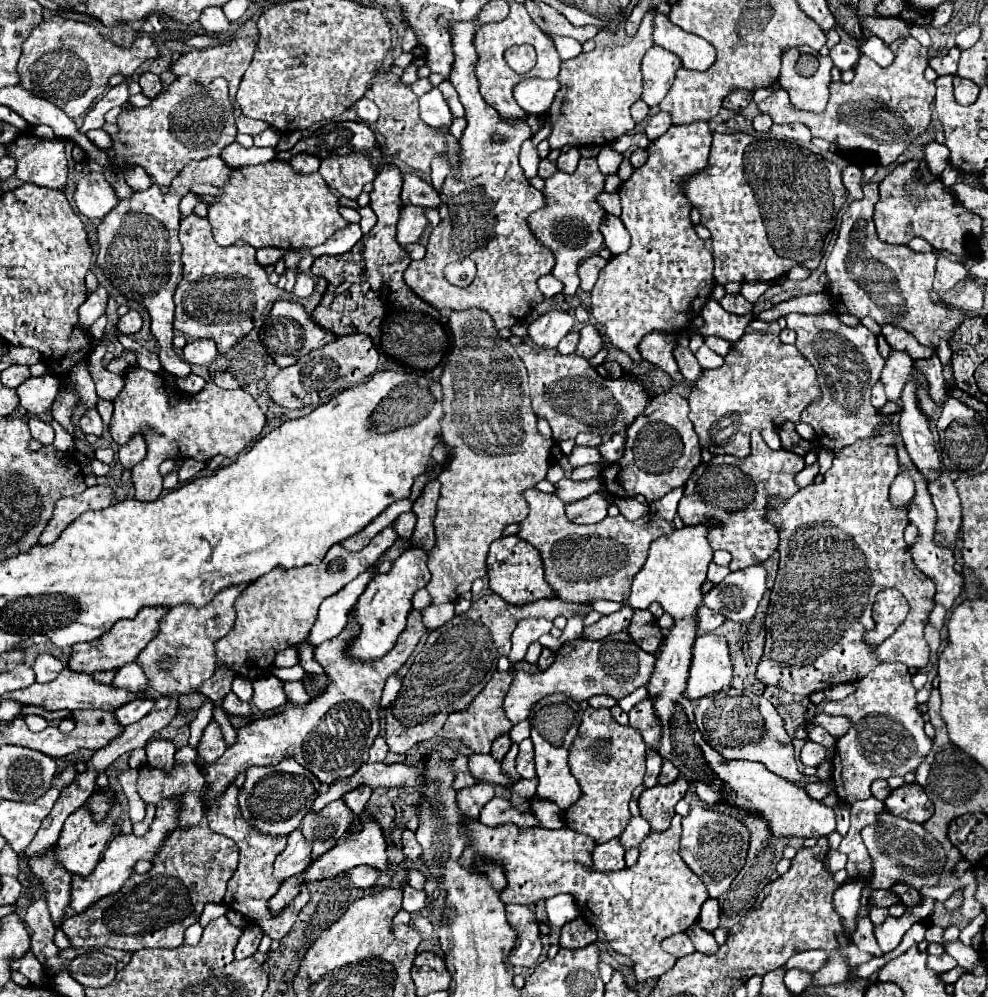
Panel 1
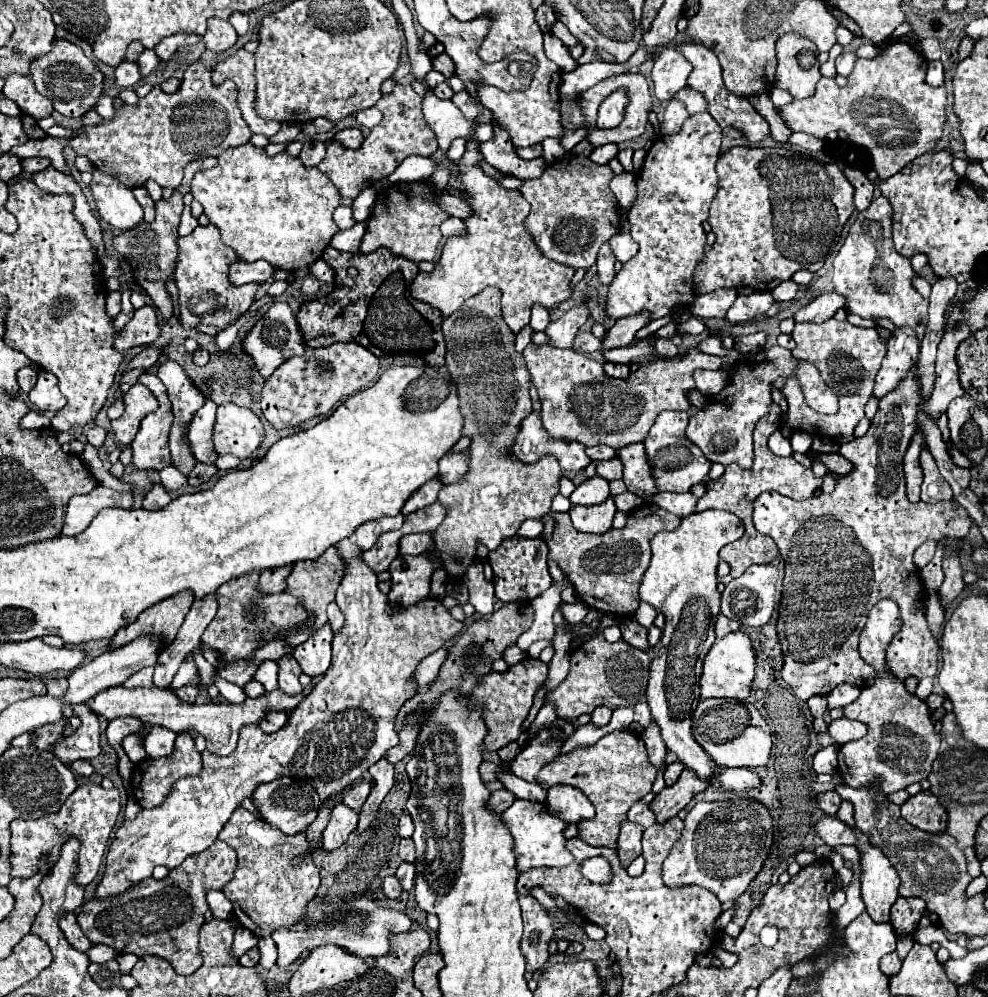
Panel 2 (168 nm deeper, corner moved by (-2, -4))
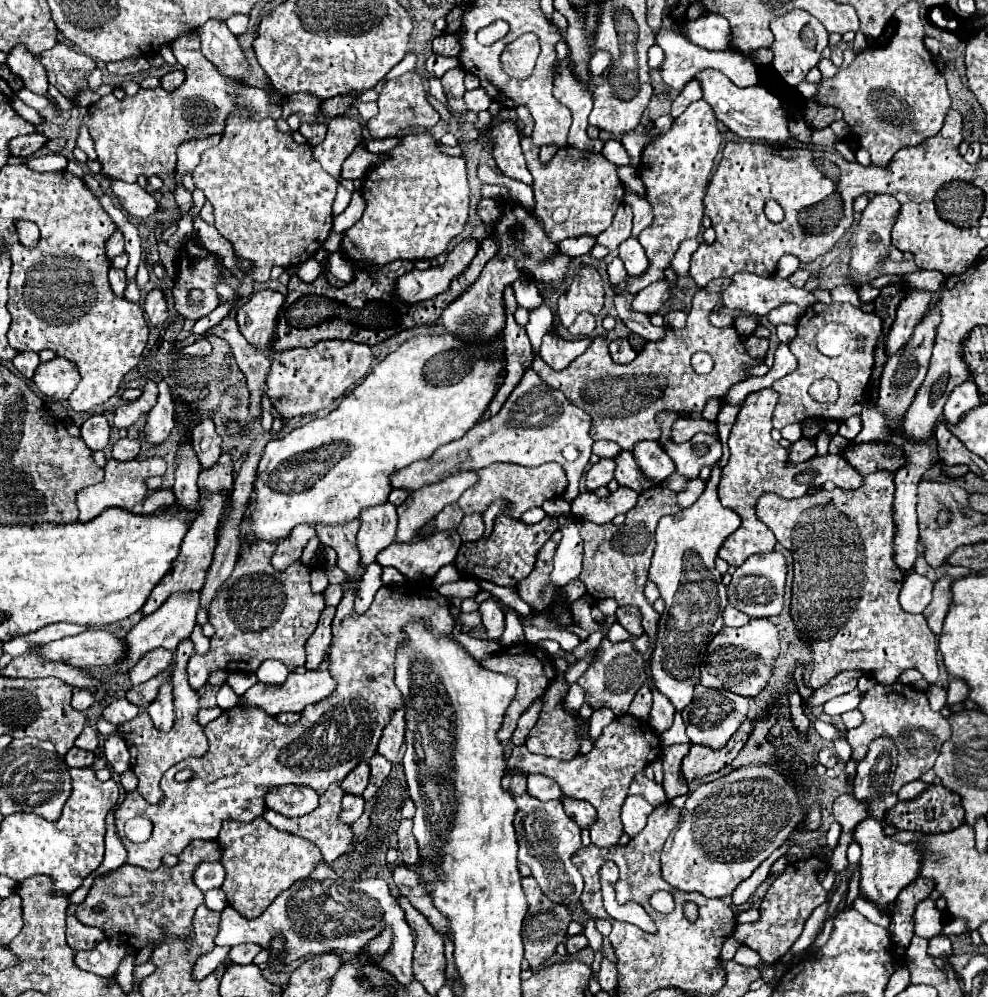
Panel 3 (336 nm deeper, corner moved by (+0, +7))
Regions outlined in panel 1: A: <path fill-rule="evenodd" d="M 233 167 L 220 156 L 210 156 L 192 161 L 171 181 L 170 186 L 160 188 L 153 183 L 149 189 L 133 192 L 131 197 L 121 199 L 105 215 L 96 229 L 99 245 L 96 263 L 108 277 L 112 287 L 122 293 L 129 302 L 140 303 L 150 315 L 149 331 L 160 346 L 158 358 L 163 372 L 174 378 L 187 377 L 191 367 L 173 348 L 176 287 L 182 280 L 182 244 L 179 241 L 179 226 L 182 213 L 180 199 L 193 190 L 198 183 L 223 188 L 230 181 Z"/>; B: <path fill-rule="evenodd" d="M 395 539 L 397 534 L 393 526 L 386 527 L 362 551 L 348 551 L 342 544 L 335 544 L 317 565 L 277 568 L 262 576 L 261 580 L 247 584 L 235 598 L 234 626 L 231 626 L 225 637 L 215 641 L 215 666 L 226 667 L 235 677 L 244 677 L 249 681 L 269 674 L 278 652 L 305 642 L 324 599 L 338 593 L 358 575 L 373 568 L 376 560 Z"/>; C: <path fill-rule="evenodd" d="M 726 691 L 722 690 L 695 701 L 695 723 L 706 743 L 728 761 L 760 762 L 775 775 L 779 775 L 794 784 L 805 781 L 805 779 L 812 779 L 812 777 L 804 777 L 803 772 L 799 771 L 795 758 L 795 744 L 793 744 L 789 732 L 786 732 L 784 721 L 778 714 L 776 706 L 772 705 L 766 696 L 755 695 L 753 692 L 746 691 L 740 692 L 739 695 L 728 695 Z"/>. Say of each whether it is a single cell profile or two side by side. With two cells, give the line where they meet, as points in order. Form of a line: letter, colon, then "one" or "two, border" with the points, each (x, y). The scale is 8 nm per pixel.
A: one
B: one
C: one

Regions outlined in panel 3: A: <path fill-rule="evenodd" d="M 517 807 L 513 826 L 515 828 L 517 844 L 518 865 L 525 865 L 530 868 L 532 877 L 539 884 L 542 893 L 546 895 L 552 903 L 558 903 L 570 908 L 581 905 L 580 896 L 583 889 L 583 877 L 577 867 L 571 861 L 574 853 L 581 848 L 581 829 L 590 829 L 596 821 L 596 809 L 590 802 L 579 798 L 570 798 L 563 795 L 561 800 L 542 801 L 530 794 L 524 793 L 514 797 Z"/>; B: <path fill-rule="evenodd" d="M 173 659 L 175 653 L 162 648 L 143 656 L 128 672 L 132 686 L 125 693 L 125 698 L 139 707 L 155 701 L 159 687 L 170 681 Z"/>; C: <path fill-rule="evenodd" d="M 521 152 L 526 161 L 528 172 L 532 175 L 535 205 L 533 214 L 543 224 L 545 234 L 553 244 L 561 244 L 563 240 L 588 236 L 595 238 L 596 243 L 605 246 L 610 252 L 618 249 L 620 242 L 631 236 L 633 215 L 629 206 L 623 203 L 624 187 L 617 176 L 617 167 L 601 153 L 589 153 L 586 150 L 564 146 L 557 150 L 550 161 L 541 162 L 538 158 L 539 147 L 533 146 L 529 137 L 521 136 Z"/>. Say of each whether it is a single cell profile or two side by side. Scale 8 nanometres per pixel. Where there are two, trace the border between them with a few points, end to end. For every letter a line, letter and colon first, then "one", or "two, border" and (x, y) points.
A: two, border (561, 800), (563, 810), (580, 829)
B: two, border (169, 668), (146, 681), (132, 686)
C: two, border (623, 204), (614, 212), (611, 224), (596, 238)

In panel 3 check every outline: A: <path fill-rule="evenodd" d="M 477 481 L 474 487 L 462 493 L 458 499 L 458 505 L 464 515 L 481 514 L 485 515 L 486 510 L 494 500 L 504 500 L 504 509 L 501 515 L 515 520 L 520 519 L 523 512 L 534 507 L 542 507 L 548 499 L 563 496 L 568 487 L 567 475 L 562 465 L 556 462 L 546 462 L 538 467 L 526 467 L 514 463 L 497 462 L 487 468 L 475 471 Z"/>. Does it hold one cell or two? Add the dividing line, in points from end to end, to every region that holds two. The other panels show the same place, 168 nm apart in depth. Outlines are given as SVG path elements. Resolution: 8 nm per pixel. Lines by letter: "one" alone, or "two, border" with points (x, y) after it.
A: one

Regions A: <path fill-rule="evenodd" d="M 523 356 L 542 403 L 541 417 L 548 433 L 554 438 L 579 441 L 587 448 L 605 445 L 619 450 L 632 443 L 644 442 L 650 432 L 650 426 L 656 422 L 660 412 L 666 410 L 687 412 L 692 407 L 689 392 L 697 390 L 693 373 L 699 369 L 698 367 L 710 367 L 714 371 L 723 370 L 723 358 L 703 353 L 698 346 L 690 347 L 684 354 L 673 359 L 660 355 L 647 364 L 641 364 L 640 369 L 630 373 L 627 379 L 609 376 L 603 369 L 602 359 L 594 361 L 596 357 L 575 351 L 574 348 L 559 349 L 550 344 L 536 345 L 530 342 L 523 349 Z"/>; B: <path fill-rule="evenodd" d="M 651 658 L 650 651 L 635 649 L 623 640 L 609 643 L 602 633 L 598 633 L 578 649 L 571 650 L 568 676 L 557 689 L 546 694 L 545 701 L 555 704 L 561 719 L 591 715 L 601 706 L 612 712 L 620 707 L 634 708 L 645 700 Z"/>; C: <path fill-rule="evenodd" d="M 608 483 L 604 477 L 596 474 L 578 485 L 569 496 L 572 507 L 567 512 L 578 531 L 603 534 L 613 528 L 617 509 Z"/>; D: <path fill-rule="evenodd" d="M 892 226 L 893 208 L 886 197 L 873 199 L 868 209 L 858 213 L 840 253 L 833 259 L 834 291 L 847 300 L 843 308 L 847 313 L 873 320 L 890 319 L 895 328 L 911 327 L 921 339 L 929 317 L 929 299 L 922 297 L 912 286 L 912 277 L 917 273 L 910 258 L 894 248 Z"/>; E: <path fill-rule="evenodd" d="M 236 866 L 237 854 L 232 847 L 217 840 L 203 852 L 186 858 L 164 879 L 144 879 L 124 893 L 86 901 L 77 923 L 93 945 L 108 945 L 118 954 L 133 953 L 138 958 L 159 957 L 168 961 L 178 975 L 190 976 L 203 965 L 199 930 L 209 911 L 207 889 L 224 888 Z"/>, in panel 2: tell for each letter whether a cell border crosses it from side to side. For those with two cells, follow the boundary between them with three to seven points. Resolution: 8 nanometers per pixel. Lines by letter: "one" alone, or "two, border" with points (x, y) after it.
A: one
B: one
C: two, border (610, 498), (596, 504), (572, 506)
D: one
E: one

